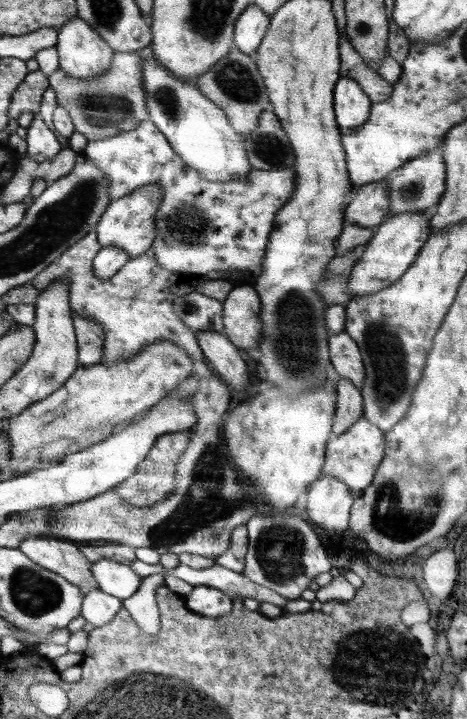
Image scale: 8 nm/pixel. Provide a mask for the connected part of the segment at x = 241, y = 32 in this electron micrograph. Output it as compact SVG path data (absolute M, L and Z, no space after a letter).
M251 2L236 19L233 34L234 48L253 58L267 31L270 17L271 15Z

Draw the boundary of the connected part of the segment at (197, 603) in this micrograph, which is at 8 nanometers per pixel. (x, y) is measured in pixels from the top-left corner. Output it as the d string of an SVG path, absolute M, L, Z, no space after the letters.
M203 586L194 589L193 594L184 597L192 612L204 617L226 616L232 611L232 597L216 587Z

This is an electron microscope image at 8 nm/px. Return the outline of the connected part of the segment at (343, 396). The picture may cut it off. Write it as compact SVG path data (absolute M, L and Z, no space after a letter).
M341 378L337 384L336 414L329 438L335 439L346 432L363 414L361 391L351 380Z

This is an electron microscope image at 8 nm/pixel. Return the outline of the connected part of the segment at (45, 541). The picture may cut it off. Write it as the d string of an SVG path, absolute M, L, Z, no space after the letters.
M42 536L24 540L18 549L32 562L75 584L84 597L99 586L91 571L92 563L82 554L79 547L80 542L64 542L54 536Z

